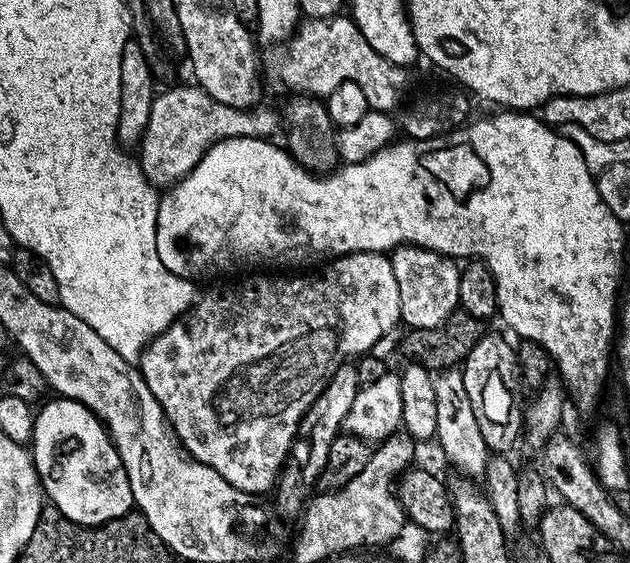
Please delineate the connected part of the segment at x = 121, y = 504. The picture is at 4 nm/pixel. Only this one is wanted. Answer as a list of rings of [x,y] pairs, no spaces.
[[[67,399],[52,400],[56,401],[45,400],[43,404],[39,406],[41,409],[38,409],[36,413],[36,422],[34,423],[34,431],[32,432],[32,440],[30,442],[32,464],[36,466],[36,473],[40,477],[40,483],[47,500],[55,505],[58,511],[62,511],[62,515],[66,519],[70,519],[79,525],[91,525],[95,527],[97,525],[105,525],[108,521],[118,519],[123,513],[127,513],[133,508],[132,492],[130,491],[130,479],[126,475],[126,467],[122,467],[122,459],[118,455],[118,451],[112,446],[112,439],[108,436],[107,429],[104,428],[102,422],[100,422],[82,403],[69,401]]]

